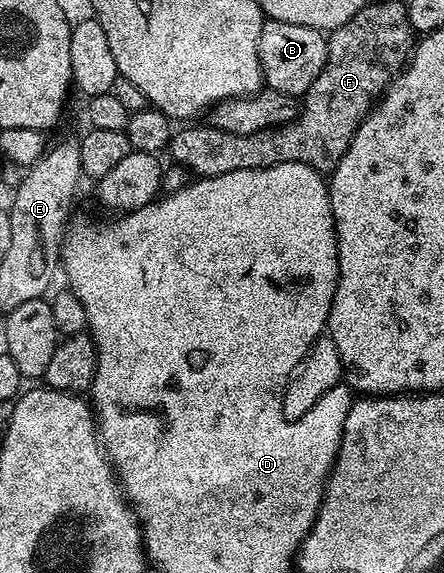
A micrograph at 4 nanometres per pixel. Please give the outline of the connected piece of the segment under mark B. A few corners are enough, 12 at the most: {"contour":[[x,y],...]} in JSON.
{"contour":[[267,19],[259,60],[270,90],[302,97],[327,35]]}

